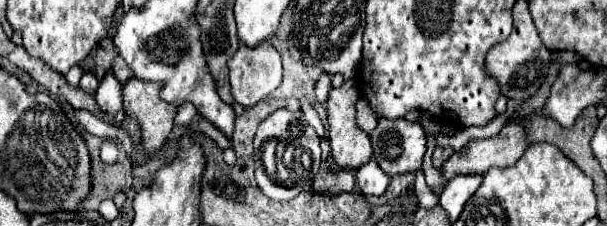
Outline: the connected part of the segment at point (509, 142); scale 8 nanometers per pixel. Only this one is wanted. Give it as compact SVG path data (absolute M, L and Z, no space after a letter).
M518 122L506 124L500 134L488 140L470 140L466 152L454 152L440 168L442 180L448 182L460 174L484 174L492 166L514 164L528 146L526 132Z

